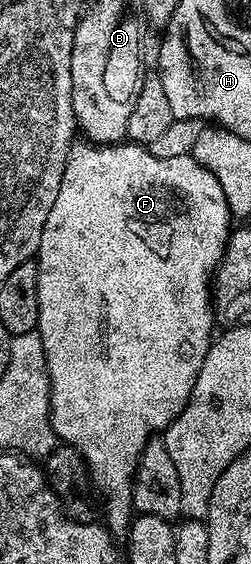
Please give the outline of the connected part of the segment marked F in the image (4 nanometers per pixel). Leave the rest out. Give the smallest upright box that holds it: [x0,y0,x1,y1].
[35,142,234,533]

